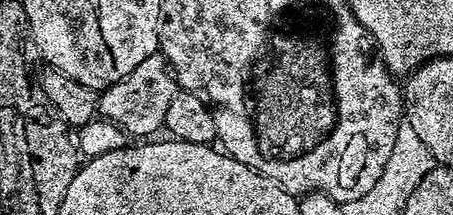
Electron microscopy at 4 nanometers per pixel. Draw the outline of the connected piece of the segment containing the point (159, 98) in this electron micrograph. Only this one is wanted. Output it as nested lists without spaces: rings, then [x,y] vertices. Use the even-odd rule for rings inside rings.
[[[157,51],[142,61],[132,73],[98,94],[99,113],[113,124],[126,130],[132,138],[147,139],[164,128],[165,111],[173,103],[177,92],[175,74],[171,72],[166,57]]]

